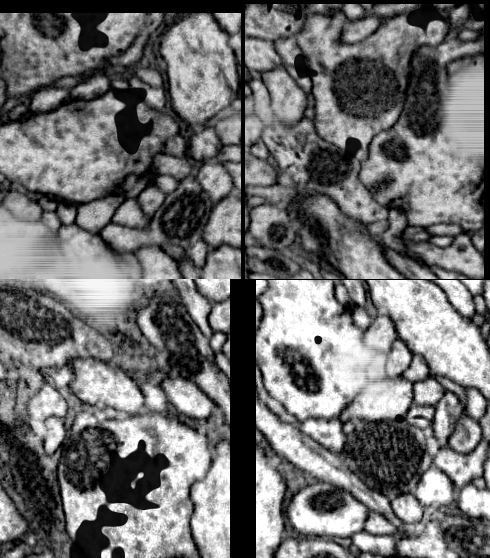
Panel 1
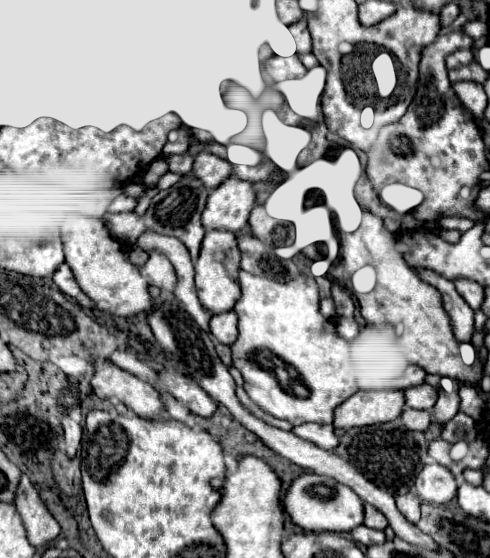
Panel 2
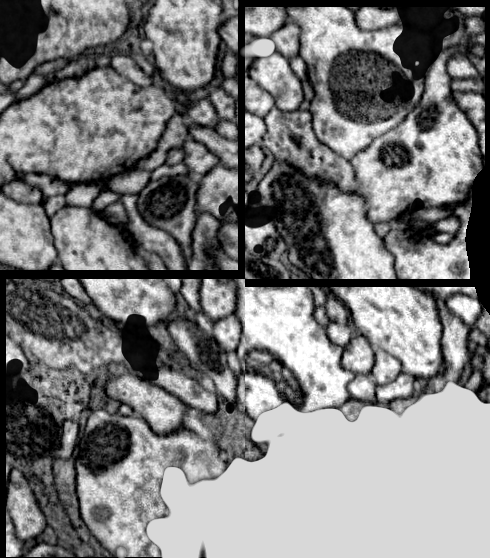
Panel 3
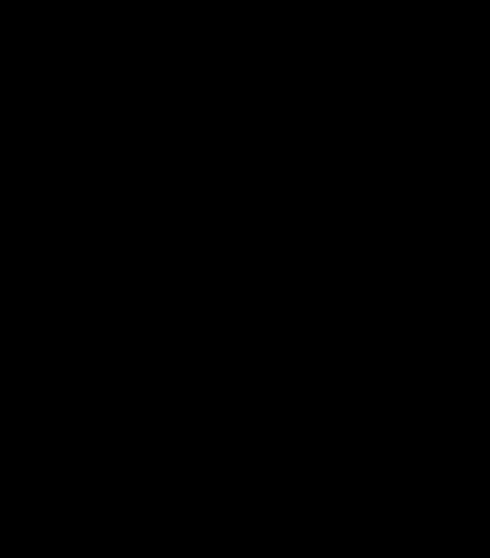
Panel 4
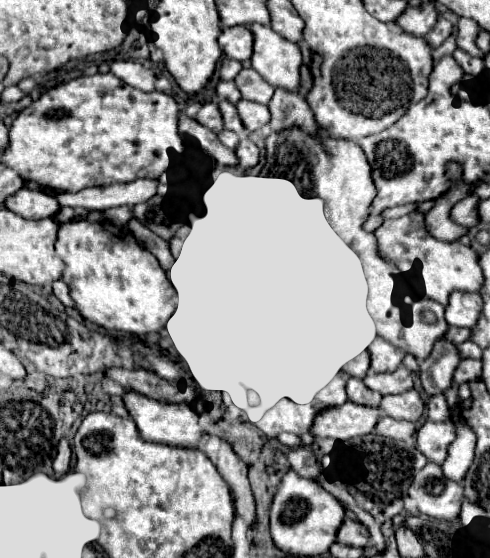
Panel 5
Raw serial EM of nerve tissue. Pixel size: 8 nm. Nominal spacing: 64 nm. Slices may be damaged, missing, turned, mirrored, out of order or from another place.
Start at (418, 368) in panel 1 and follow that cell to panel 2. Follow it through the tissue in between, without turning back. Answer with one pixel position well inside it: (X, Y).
(413, 377)

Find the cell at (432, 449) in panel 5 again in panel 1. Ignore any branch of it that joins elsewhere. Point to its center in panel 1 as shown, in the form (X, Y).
(462, 469)

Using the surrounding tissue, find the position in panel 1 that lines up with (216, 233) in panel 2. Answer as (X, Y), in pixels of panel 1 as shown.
(216, 243)

